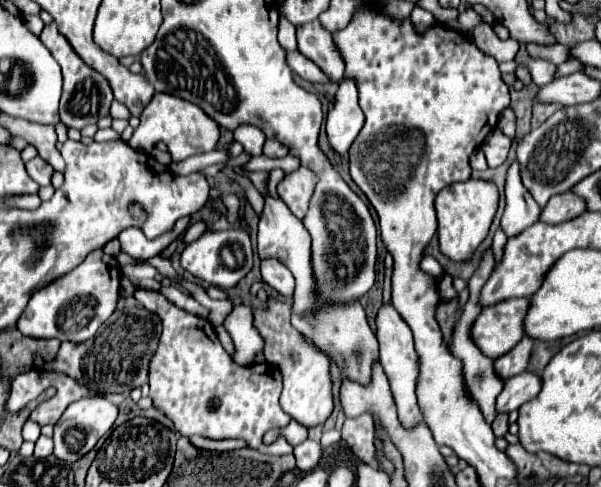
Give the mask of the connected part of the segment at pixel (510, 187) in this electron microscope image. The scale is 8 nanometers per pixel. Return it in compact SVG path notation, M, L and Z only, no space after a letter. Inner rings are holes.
M514 161L506 171L504 193L506 193L506 209L504 209L500 225L502 225L504 233L508 237L512 237L512 235L518 235L520 231L524 231L526 227L534 225L540 215L538 203L528 195L526 187L520 181L518 161Z

